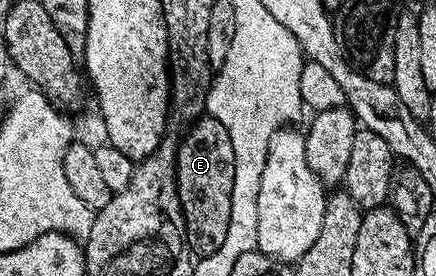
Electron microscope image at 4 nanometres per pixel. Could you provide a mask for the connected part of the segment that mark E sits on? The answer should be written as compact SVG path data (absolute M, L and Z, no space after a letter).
M204 115L190 122L188 131L179 141L175 160L177 191L187 228L187 244L199 257L213 255L229 235L229 211L233 203L233 171L235 156L229 131L221 119Z

